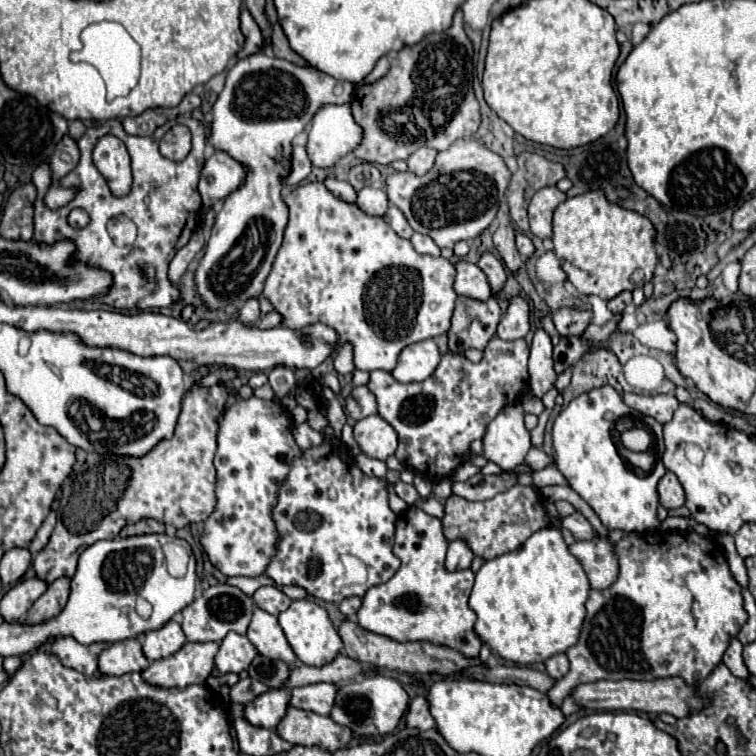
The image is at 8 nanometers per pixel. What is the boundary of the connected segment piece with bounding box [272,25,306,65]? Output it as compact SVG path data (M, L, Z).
M276 25L274 31L272 31L272 49L274 49L274 55L280 57L280 59L286 59L286 61L292 61L292 63L298 63L298 65L306 65L306 61L302 57L298 57L290 49L290 45L288 45L288 41L286 41L280 25Z

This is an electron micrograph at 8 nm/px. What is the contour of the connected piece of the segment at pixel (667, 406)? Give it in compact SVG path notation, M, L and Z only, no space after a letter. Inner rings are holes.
M624 393L624 403L644 415L658 419L660 423L668 423L680 405L674 395L636 395L636 393Z

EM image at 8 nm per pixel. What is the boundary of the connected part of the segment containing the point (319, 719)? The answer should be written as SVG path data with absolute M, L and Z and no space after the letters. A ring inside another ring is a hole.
M290 707L286 711L276 731L292 745L318 745L332 753L346 747L352 739L352 731L344 725L338 725L332 717L296 707Z

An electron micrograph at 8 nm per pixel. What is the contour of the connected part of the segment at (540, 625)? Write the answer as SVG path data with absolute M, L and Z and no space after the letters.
M546 527L536 531L522 547L486 561L476 573L476 583L470 595L470 607L478 615L474 631L492 647L492 651L496 651L506 661L520 665L540 663L556 653L564 653L578 641L586 617L584 603L588 595L590 581L580 561L570 553L562 533L556 527Z

